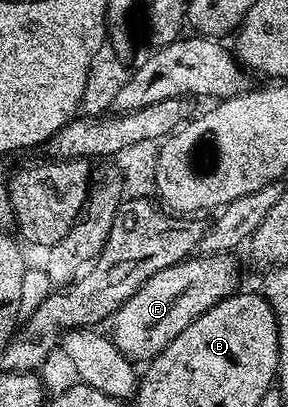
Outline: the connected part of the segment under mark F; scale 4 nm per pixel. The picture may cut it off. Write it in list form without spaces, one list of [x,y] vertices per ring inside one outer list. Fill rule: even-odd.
[[[230,254],[191,256],[184,262],[156,272],[112,315],[116,348],[135,363],[156,357],[192,320],[239,289],[238,262]]]

